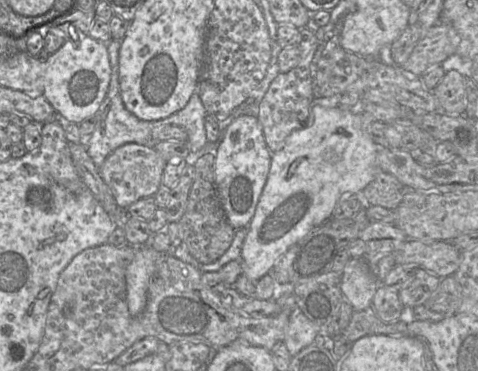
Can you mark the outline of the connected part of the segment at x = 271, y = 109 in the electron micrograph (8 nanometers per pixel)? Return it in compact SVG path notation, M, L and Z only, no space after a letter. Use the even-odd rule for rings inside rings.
M299 28L301 40L297 45L300 49L301 59L299 64L287 71L280 72L271 82L265 96L259 104L258 120L262 125L266 144L273 154L283 145L286 138L294 131L306 127L313 104L313 79L310 64L315 54L319 40L315 33L307 28Z

